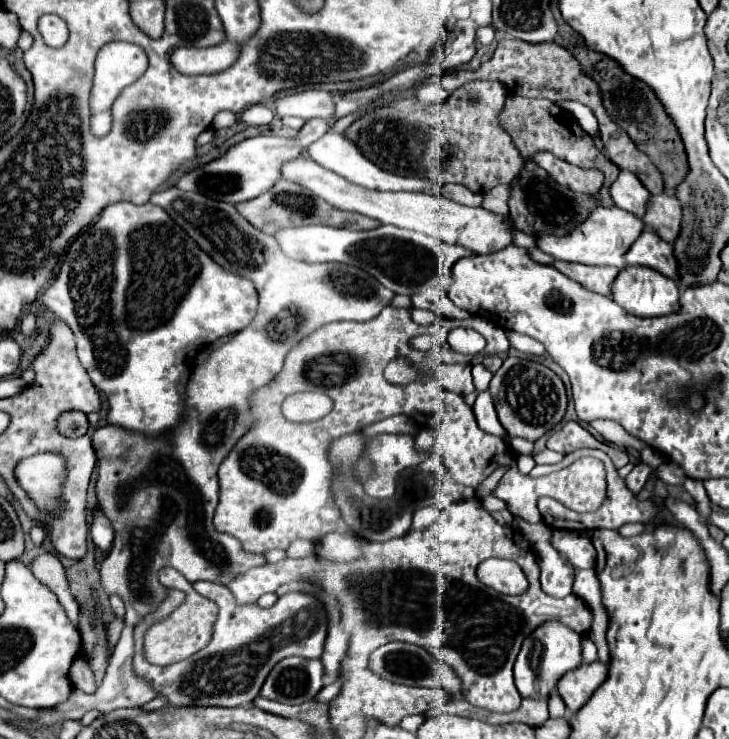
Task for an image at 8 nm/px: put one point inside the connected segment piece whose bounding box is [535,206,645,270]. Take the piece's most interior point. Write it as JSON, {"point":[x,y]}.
{"point":[602,240]}

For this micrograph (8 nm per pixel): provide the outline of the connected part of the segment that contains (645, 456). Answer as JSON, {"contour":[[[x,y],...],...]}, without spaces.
{"contour":[[[651,447],[641,451],[641,462],[648,464],[652,468],[657,468],[664,462],[664,458]]]}

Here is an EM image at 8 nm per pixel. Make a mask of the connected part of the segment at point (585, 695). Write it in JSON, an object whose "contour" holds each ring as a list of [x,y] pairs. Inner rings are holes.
{"contour":[[[565,674],[561,676],[557,690],[561,698],[565,700],[567,708],[571,712],[577,712],[589,698],[591,694],[599,688],[607,674]]]}

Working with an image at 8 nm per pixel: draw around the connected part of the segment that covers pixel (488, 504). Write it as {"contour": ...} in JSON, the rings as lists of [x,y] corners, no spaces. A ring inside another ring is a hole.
{"contour":[[[495,496],[483,498],[483,500],[481,500],[481,506],[483,506],[487,512],[491,512],[491,510],[507,510],[507,502],[499,500],[499,498],[495,498]]]}

